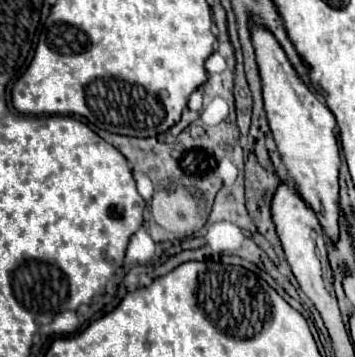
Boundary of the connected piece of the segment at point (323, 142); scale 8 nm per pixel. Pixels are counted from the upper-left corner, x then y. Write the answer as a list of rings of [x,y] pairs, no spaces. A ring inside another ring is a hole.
[[[250,23],[254,29],[254,51],[258,57],[258,69],[262,77],[264,109],[268,123],[282,155],[288,175],[296,183],[300,195],[312,207],[320,219],[328,237],[338,237],[338,139],[336,139],[336,119],[318,99],[318,95],[304,83],[294,65],[290,63],[284,47],[278,43],[274,33],[262,23]]]

